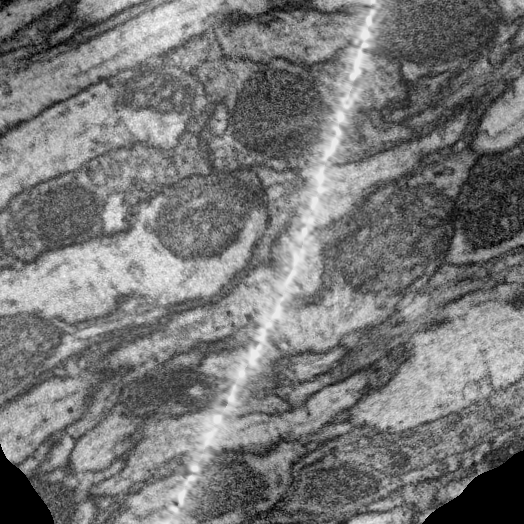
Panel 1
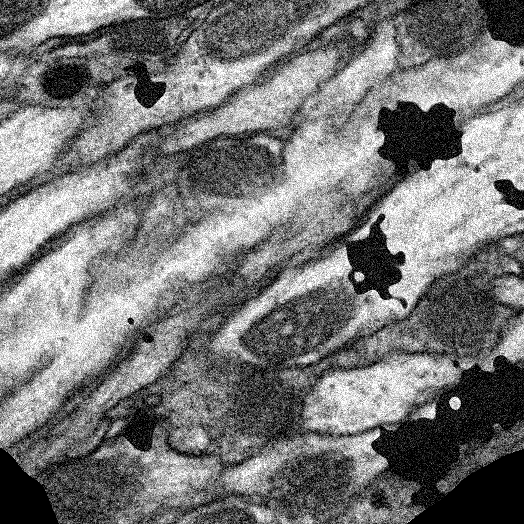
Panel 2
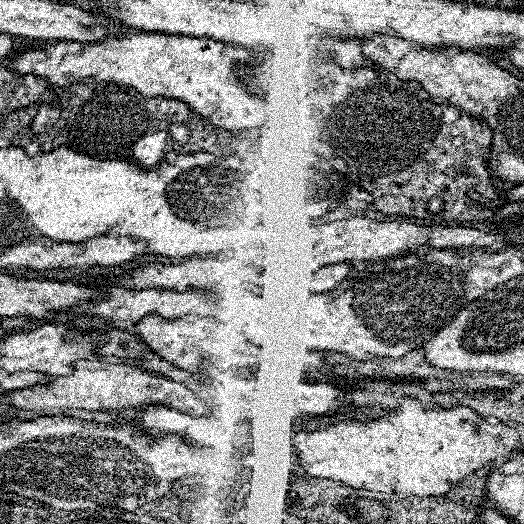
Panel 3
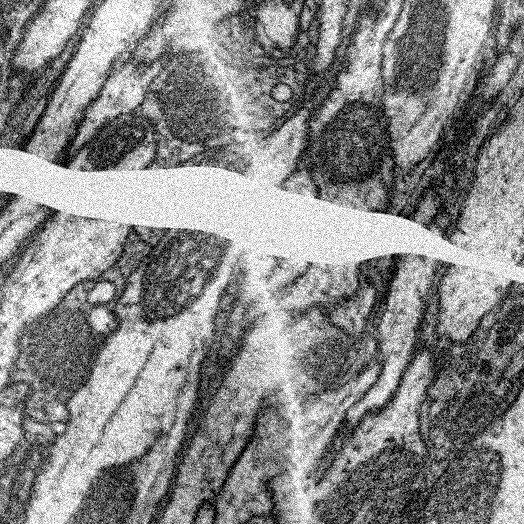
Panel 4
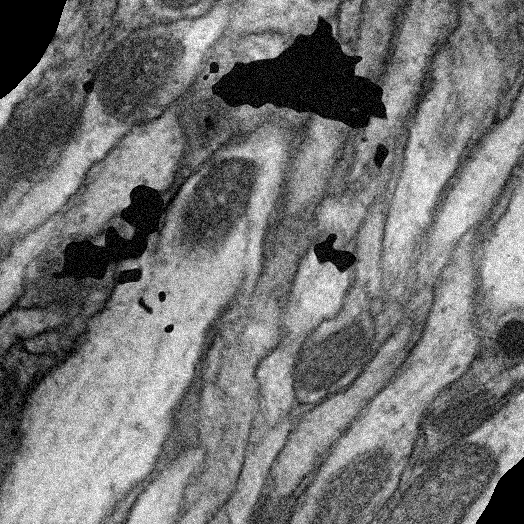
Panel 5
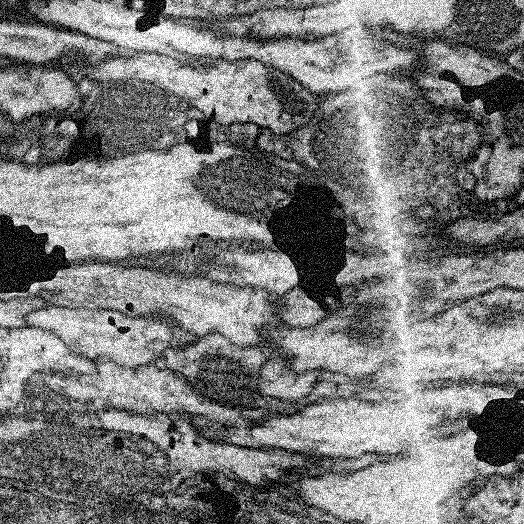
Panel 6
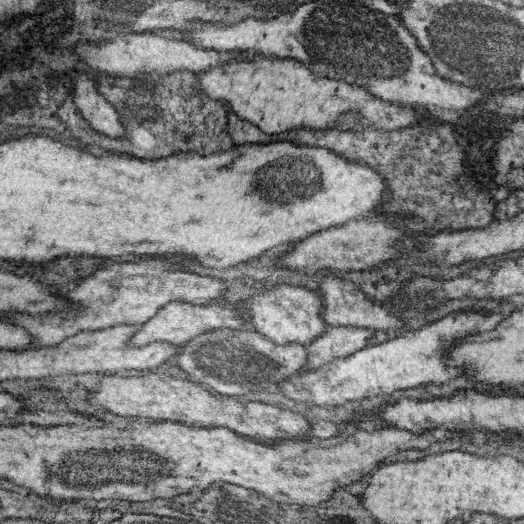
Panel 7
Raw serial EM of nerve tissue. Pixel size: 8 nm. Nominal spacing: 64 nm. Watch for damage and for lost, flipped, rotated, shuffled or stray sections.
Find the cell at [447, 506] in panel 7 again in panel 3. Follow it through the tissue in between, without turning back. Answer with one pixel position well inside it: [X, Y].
[414, 453]

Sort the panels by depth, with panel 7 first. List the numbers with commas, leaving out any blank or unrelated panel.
7, 5, 2, 6, 4, 3, 1

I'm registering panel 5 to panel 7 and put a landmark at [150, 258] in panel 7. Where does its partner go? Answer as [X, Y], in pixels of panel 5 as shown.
[205, 354]

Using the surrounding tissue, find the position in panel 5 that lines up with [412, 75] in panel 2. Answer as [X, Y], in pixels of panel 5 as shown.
[211, 507]

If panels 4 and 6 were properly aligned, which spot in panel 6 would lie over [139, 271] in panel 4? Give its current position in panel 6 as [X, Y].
[232, 149]

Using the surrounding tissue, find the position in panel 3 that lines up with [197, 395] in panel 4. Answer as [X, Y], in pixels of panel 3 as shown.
[119, 266]

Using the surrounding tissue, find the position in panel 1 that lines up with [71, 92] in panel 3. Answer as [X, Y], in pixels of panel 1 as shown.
[15, 206]

